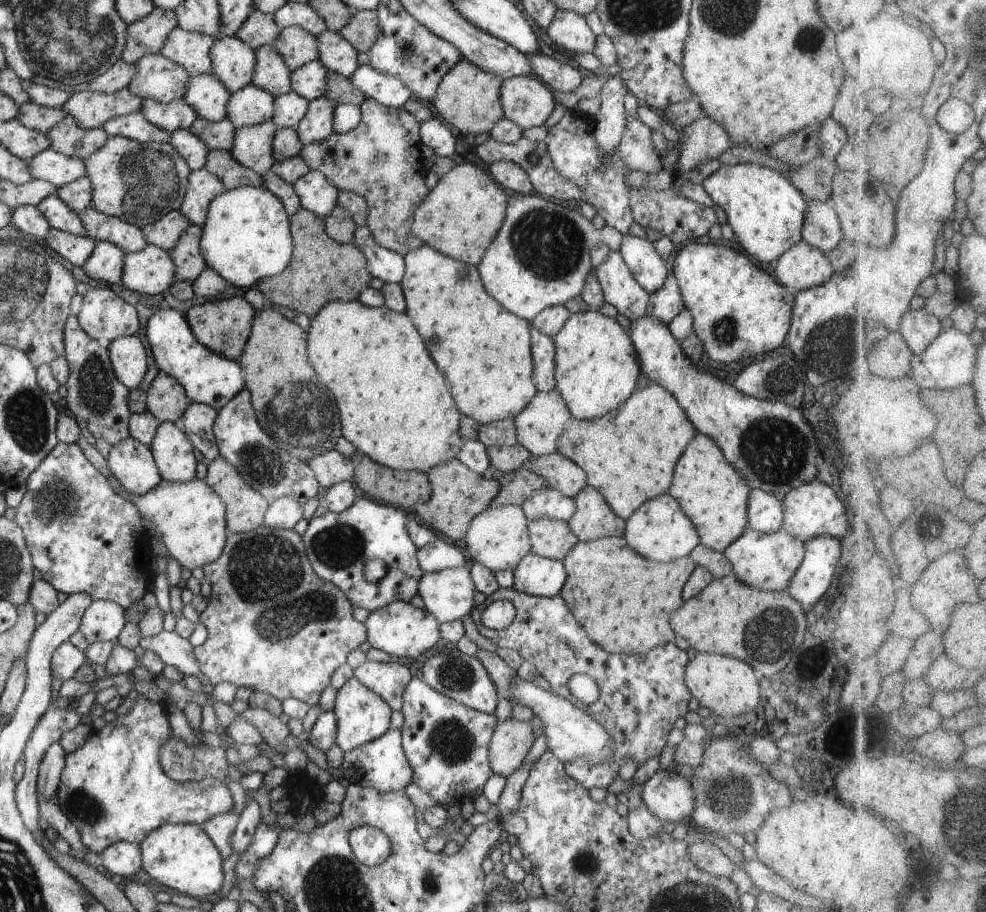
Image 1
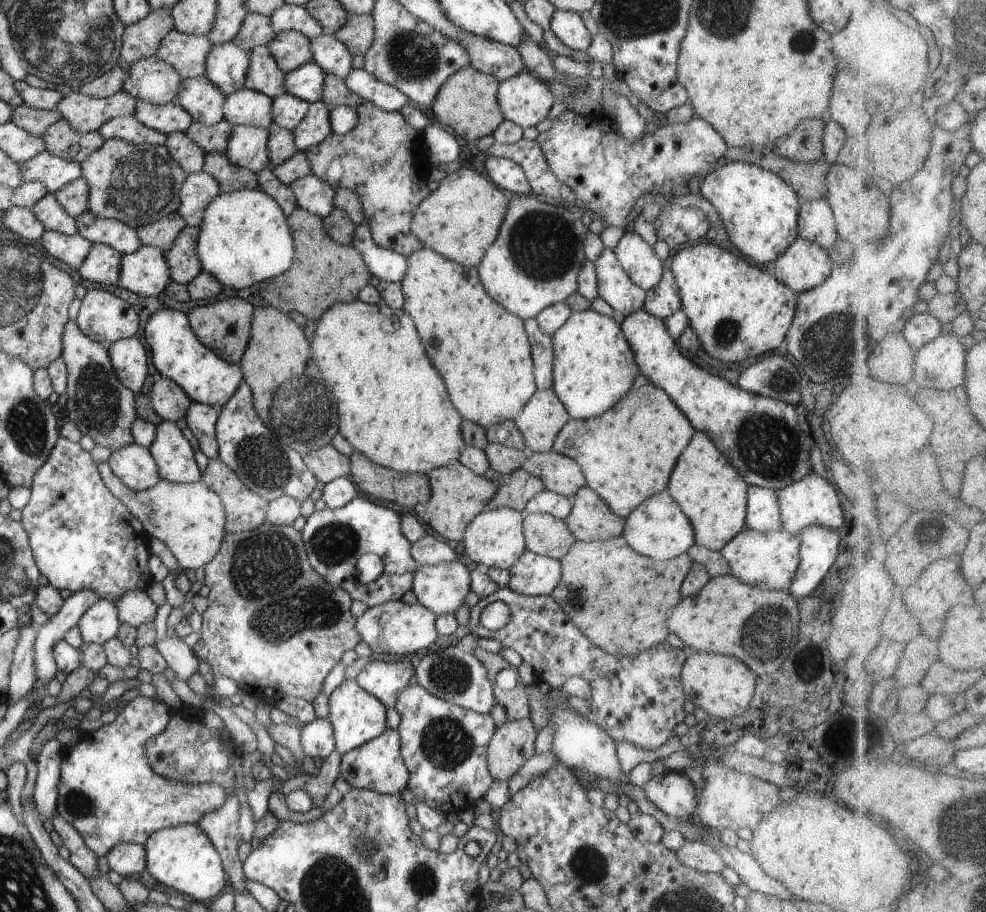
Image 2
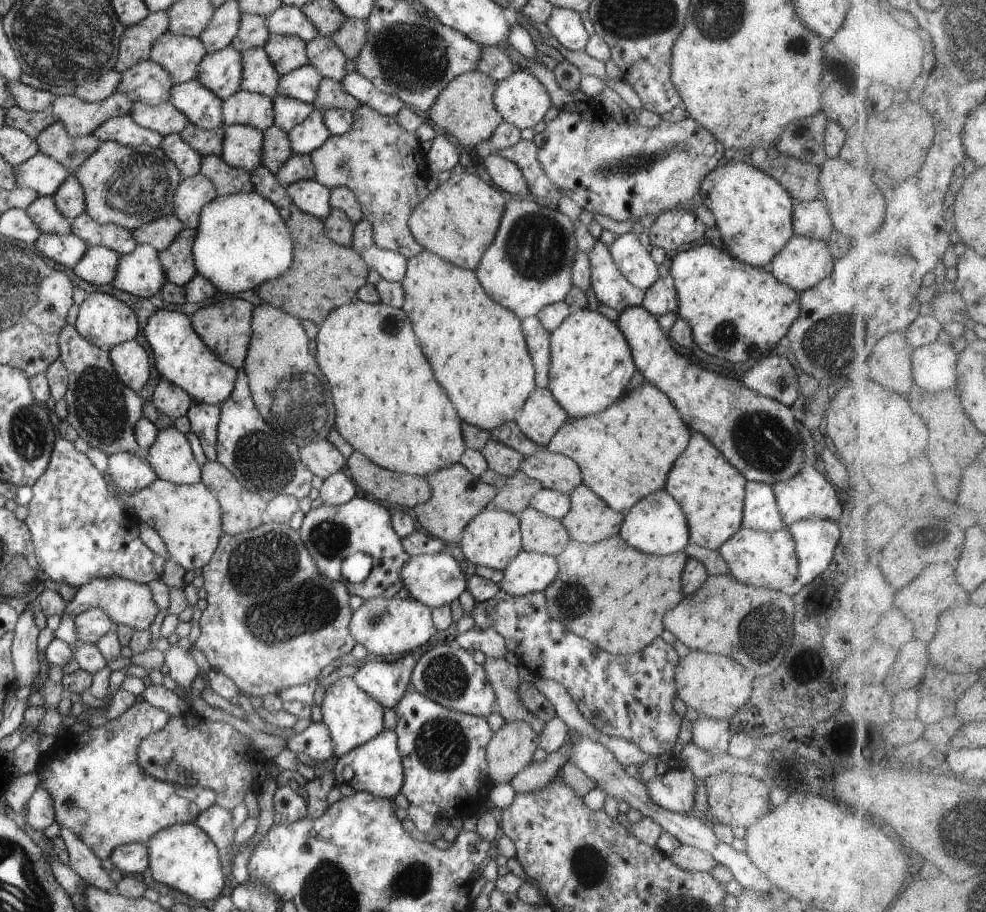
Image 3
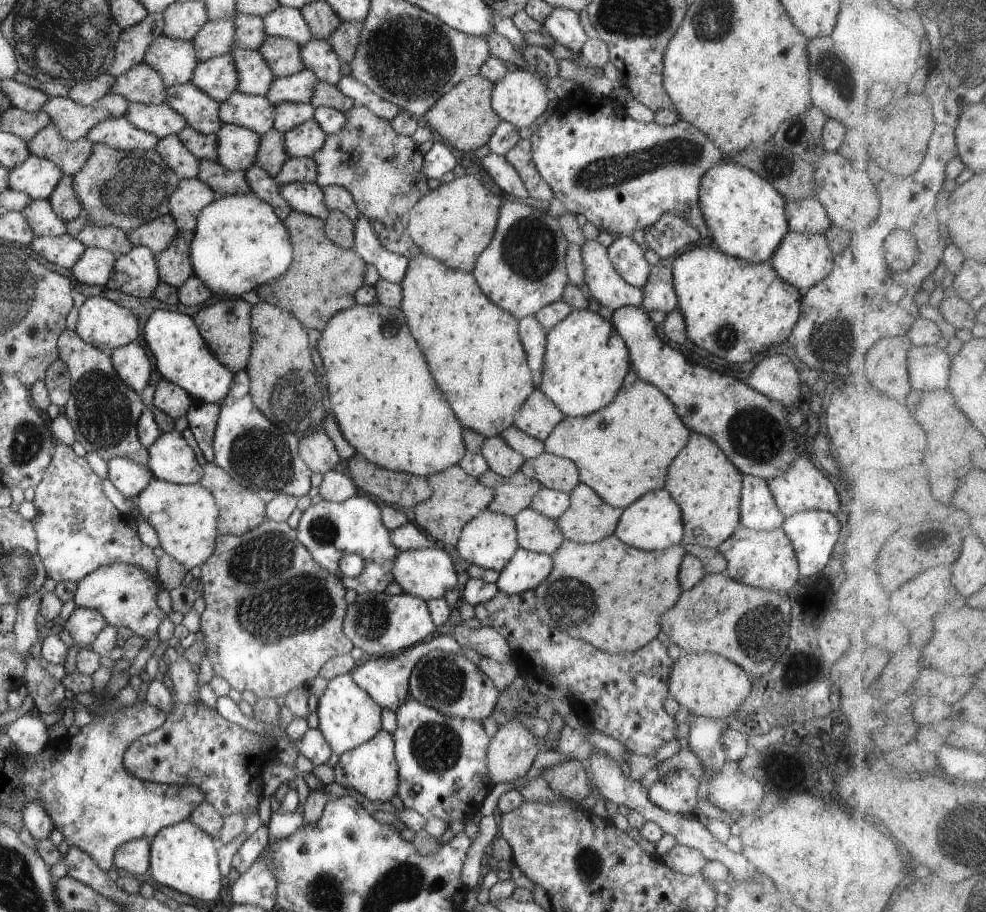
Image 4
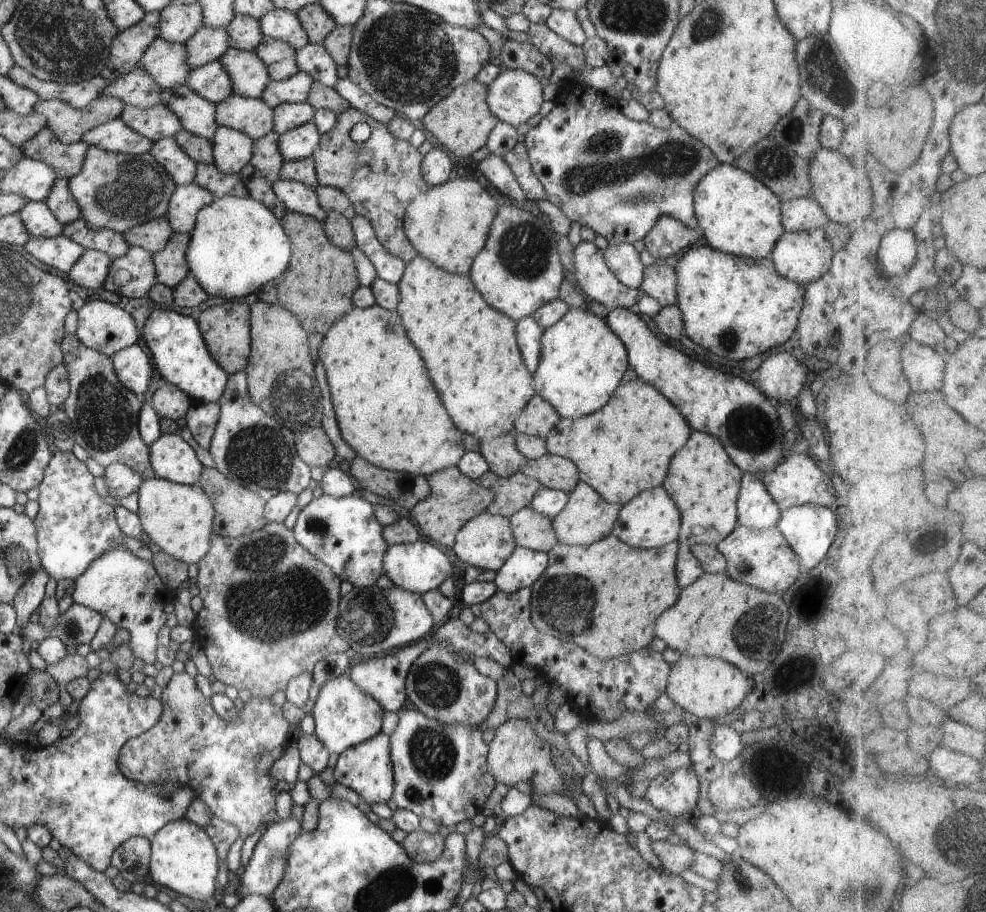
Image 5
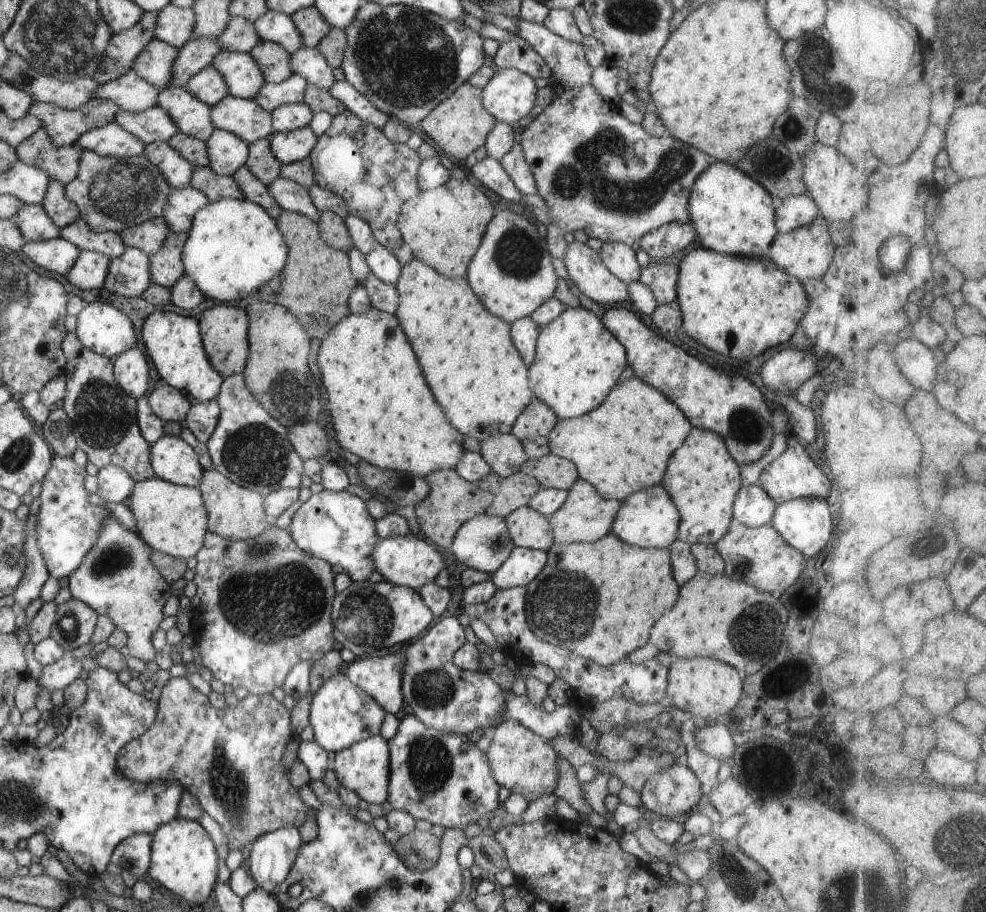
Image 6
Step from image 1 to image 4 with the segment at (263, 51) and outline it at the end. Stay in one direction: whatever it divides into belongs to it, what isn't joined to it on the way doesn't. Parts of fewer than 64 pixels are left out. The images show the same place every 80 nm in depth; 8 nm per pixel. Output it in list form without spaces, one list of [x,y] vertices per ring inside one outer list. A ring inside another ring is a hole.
[[[232,49],[231,54],[238,72],[236,91],[266,97],[275,79],[264,56],[258,49]]]

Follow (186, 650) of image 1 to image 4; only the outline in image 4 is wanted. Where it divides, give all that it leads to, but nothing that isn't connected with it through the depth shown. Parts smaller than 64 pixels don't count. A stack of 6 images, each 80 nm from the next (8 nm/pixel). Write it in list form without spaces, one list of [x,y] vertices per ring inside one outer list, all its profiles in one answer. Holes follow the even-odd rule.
[[[180,656],[178,662],[168,662],[168,675],[172,680],[172,699],[174,706],[167,714],[166,721],[157,730],[154,730],[132,745],[124,754],[124,768],[128,768],[130,774],[138,776],[140,780],[152,783],[164,783],[170,785],[190,785],[200,788],[206,794],[206,801],[212,804],[224,817],[234,812],[240,812],[246,817],[254,814],[256,808],[264,798],[264,784],[260,780],[262,765],[270,758],[277,759],[280,752],[278,742],[281,738],[256,734],[243,727],[232,724],[218,715],[216,710],[208,708],[203,703],[194,702],[198,698],[198,676],[193,671],[184,656]]]

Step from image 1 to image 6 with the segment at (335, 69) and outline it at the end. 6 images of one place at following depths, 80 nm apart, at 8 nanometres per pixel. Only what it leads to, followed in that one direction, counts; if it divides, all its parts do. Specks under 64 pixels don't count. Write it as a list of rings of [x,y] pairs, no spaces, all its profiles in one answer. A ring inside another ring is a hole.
[[[302,46],[290,55],[289,61],[292,72],[303,76],[308,85],[328,91],[335,81],[331,66],[315,48]]]

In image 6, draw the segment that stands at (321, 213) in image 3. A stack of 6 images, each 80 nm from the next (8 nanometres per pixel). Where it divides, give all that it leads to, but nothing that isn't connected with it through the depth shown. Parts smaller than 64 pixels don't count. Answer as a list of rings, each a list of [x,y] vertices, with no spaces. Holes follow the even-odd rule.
[[[278,177],[267,186],[269,195],[283,211],[297,212],[307,216],[315,223],[321,217],[321,212],[316,208],[309,195],[309,188],[297,182]]]

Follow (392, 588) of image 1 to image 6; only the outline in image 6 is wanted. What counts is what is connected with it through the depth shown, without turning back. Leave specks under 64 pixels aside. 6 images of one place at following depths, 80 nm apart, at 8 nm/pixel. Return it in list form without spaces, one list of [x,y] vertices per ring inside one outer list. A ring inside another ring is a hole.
[[[324,489],[317,494],[312,493],[296,511],[287,530],[304,552],[325,560],[332,567],[335,575],[346,573],[352,581],[363,581],[368,579],[368,575],[375,570],[372,553],[379,541],[375,520],[370,516],[365,501],[346,490],[336,492]]]

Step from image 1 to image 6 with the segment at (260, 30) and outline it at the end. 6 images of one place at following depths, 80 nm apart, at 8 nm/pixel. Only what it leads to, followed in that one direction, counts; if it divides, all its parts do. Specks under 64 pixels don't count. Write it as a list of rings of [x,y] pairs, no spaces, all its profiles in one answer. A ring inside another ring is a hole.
[[[232,17],[217,41],[224,51],[249,53],[260,40],[255,33],[253,24],[246,18]]]

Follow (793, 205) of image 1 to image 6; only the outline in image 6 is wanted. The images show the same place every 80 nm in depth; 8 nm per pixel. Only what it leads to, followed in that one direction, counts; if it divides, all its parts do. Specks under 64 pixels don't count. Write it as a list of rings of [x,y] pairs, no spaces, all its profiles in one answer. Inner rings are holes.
[[[720,161],[713,162],[694,181],[689,194],[688,214],[697,242],[725,255],[768,257],[770,243],[778,234],[775,227],[777,202],[751,176]]]

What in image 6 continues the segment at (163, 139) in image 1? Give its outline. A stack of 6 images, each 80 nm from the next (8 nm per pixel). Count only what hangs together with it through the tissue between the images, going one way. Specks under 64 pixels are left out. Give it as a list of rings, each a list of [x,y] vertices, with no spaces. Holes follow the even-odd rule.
[[[116,123],[85,132],[75,142],[83,151],[103,157],[129,159],[143,154],[145,144]]]

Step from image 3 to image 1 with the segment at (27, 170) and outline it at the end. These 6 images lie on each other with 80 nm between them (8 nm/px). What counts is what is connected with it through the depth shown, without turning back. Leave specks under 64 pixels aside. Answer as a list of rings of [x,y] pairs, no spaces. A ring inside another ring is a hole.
[[[48,147],[29,161],[29,171],[36,179],[53,184],[59,189],[85,174],[84,160],[74,159]]]

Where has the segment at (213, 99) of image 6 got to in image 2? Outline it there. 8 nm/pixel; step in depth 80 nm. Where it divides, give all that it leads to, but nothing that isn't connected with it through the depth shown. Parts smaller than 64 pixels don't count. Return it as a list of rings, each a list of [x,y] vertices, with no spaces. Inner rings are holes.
[[[232,41],[213,46],[205,60],[206,77],[225,96],[244,86],[249,67],[249,51]]]

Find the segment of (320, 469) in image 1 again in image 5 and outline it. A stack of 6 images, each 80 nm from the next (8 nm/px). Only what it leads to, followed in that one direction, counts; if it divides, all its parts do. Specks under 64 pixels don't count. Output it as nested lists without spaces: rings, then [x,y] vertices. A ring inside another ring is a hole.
[[[320,424],[294,433],[294,448],[298,456],[310,467],[328,468],[335,450]]]

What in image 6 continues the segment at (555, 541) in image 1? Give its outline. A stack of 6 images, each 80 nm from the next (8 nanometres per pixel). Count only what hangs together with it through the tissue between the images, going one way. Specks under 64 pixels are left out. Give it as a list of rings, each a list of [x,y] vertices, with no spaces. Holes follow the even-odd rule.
[[[528,506],[517,508],[504,518],[516,547],[540,549],[544,552],[554,544],[552,527],[543,514]]]

